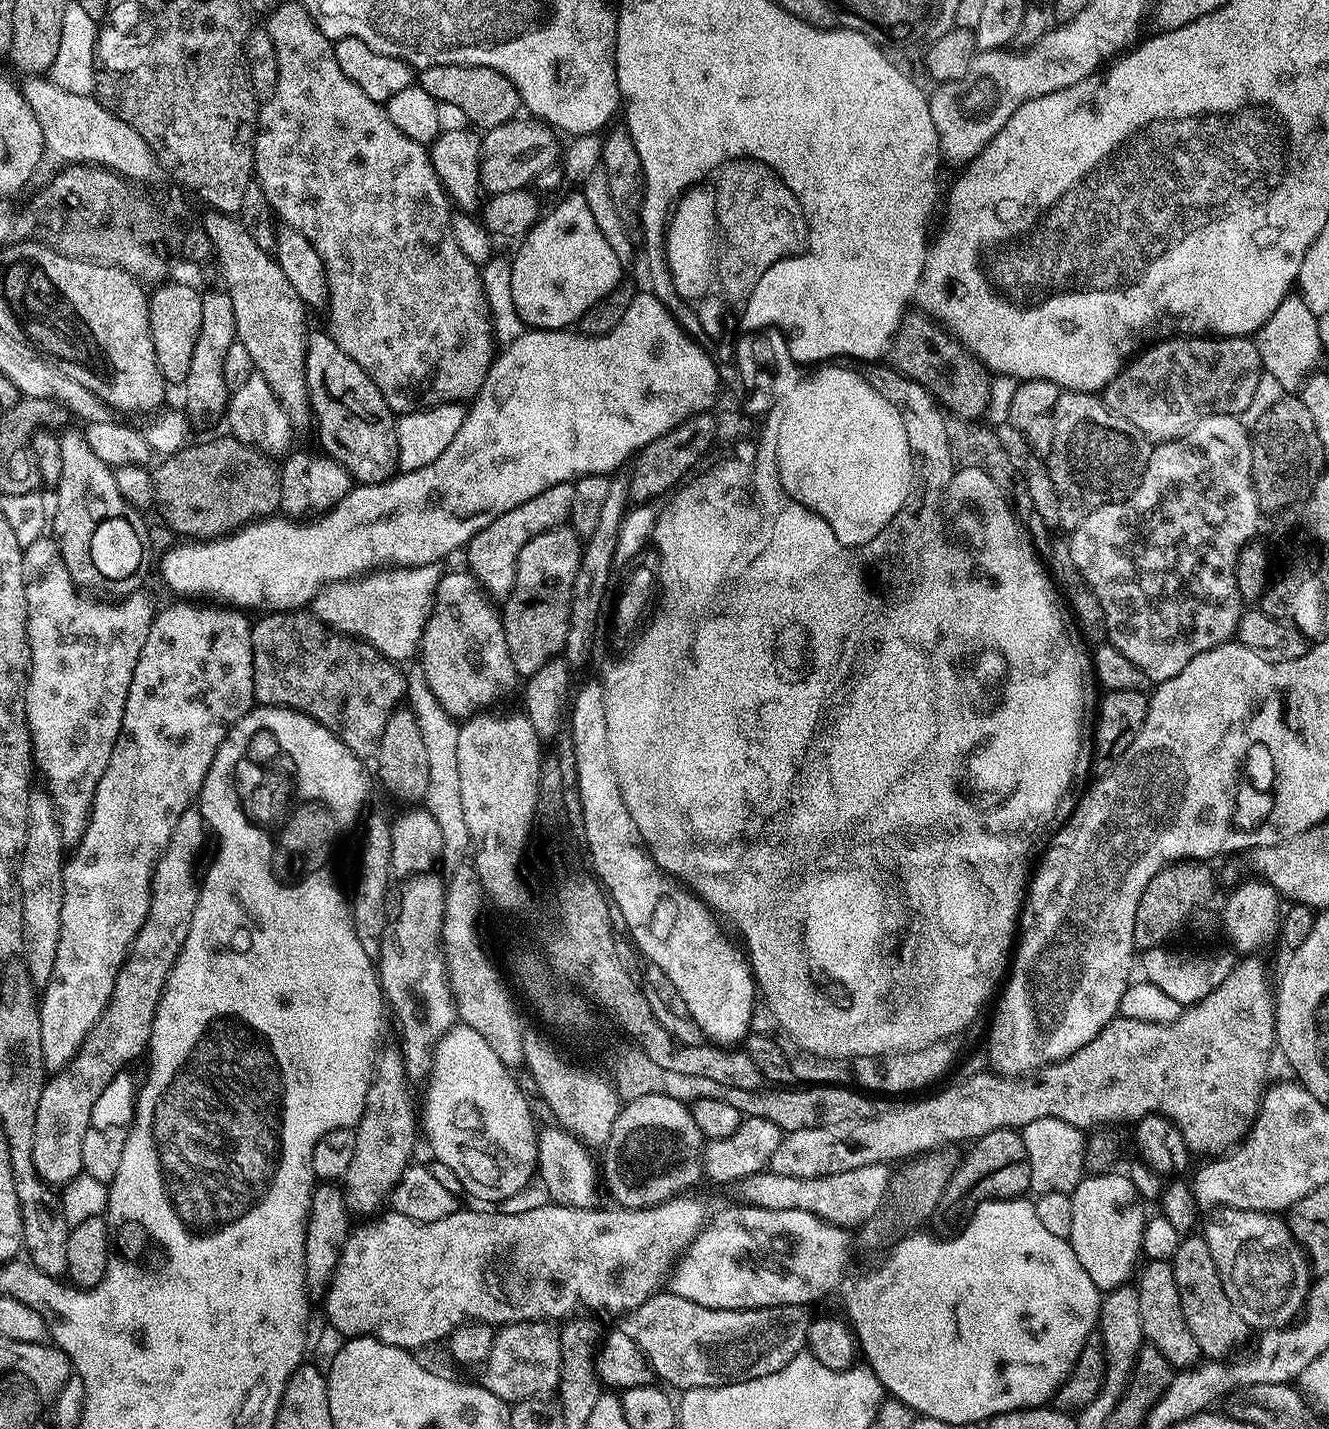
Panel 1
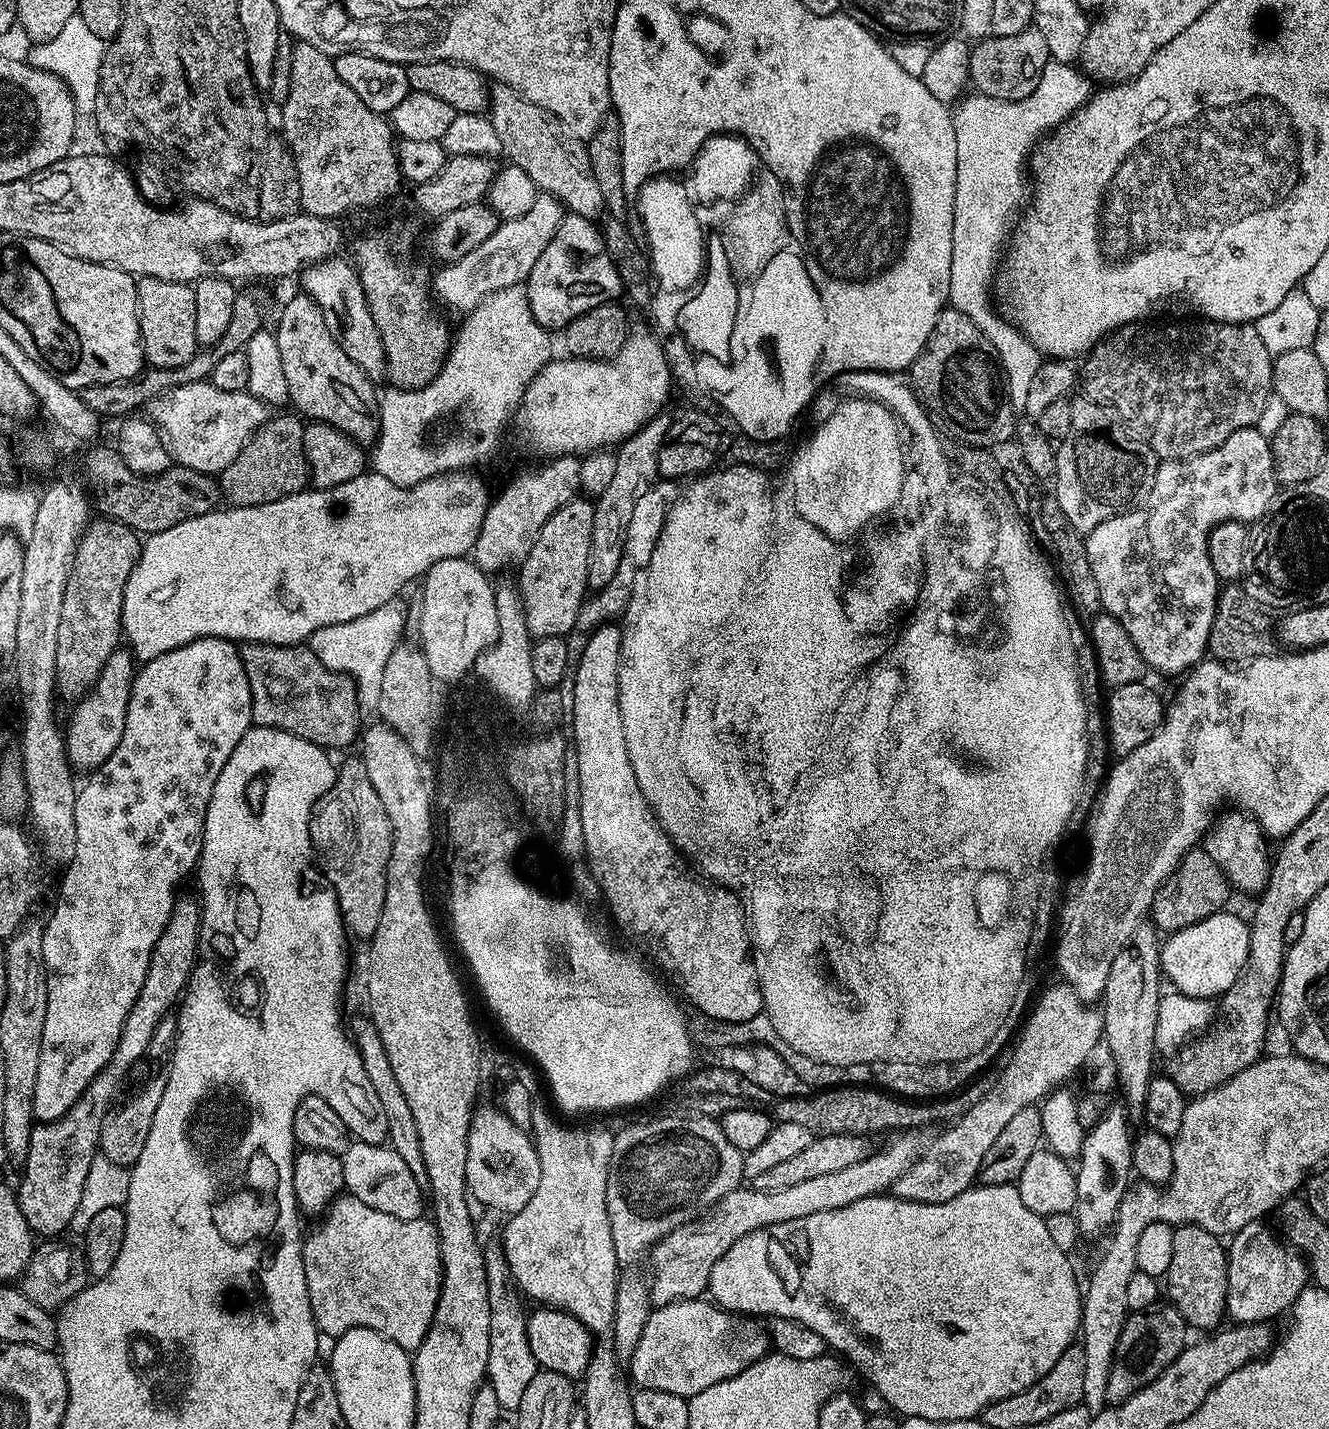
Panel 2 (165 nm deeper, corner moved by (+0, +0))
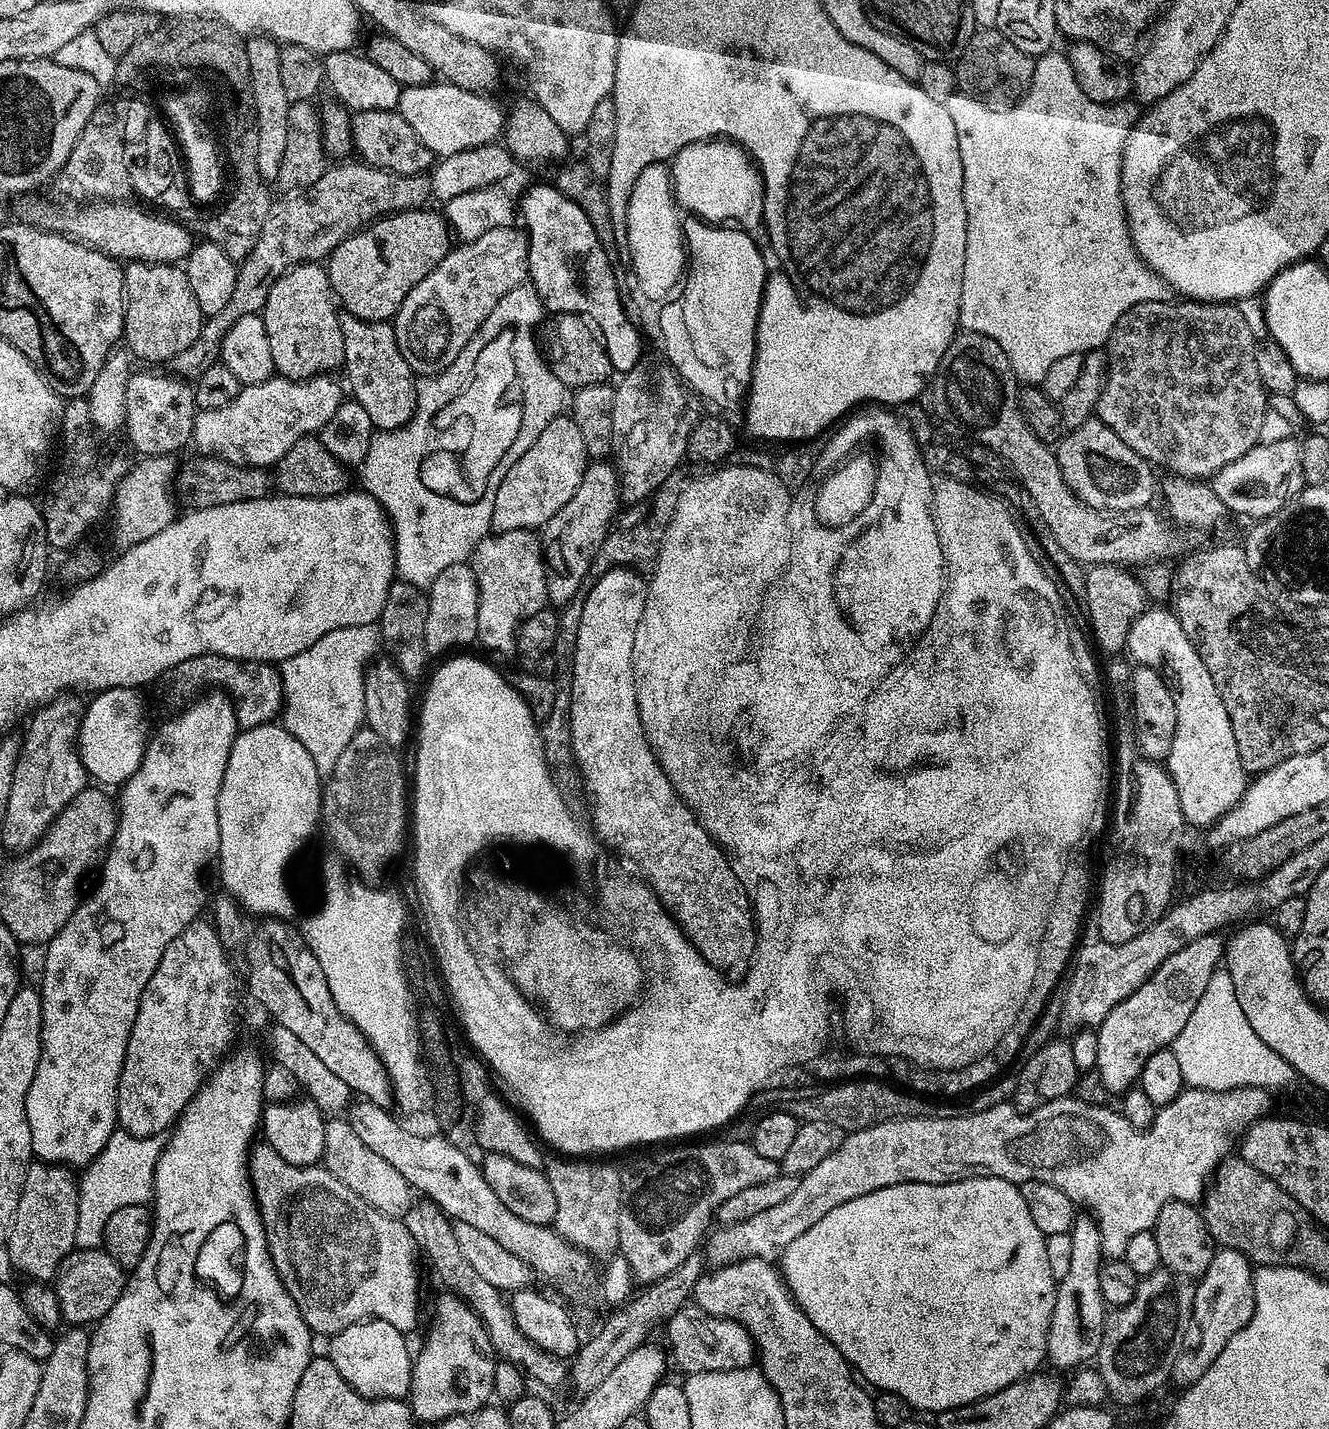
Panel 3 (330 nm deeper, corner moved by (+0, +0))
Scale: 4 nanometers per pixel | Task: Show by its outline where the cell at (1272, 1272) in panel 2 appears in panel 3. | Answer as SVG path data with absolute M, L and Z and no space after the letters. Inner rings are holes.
M1220 1248L1214 1254L1206 1274L1195 1281L1194 1306L1192 1307L1192 1323L1194 1334L1184 1337L1178 1350L1178 1358L1174 1358L1174 1366L1170 1377L1177 1389L1183 1390L1189 1384L1198 1382L1206 1370L1210 1370L1214 1358L1222 1354L1222 1349L1242 1326L1246 1326L1254 1310L1254 1268L1250 1261L1236 1249Z

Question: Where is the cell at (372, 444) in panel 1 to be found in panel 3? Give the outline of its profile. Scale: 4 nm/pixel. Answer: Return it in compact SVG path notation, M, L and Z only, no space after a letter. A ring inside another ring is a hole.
M316 262L295 264L286 274L270 286L270 294L264 303L262 313L266 326L266 338L270 342L270 358L274 358L274 366L279 375L287 380L306 380L311 376L332 374L344 367L344 339L340 325L341 313L337 301L332 295L327 267Z

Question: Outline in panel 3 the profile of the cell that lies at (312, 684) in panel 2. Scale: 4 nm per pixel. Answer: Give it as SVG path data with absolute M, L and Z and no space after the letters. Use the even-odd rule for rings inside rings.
M213 652L186 658L186 662L170 666L170 670L154 681L155 688L161 702L172 708L168 710L183 710L205 690L219 690L225 696L232 697L236 722L241 729L273 723L284 707L282 678L271 663L263 660L235 660Z

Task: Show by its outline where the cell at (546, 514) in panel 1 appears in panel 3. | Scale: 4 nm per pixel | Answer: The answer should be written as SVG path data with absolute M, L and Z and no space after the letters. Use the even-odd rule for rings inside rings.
M571 415L555 416L538 434L538 442L510 466L506 478L502 478L502 486L498 486L498 494L494 494L494 514L492 527L496 532L510 530L540 530L578 490L578 482L582 482L582 474L590 463L586 454L586 442L582 442L582 434L572 421Z

